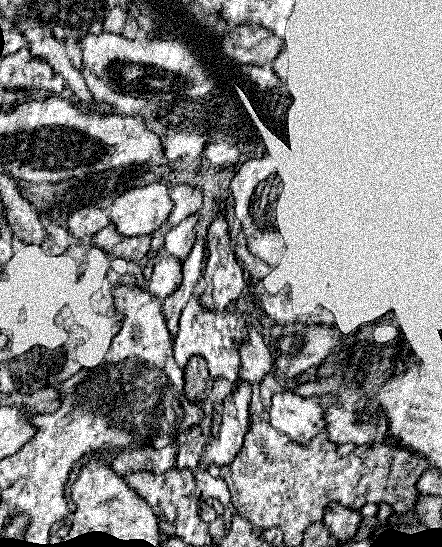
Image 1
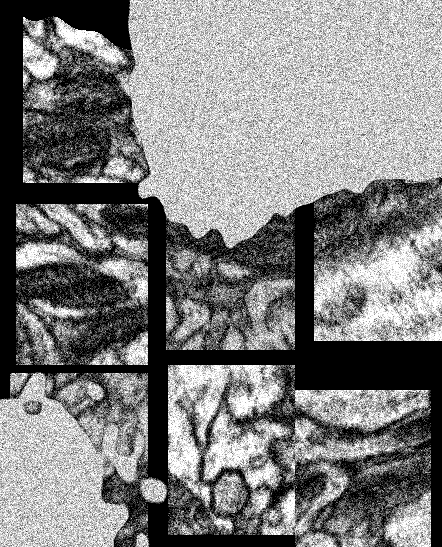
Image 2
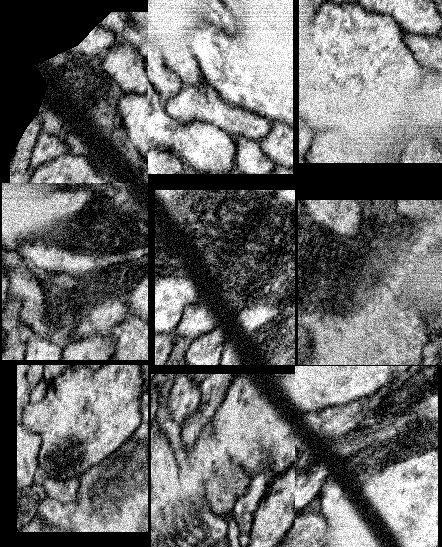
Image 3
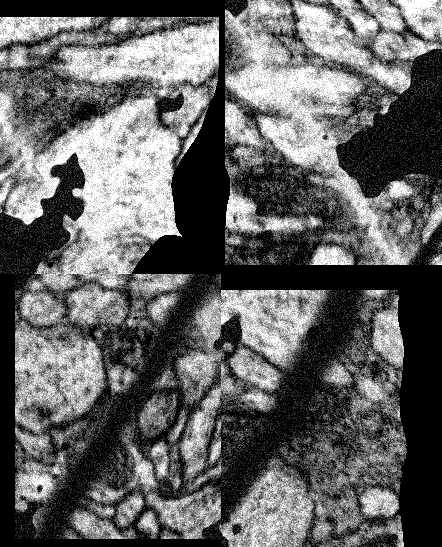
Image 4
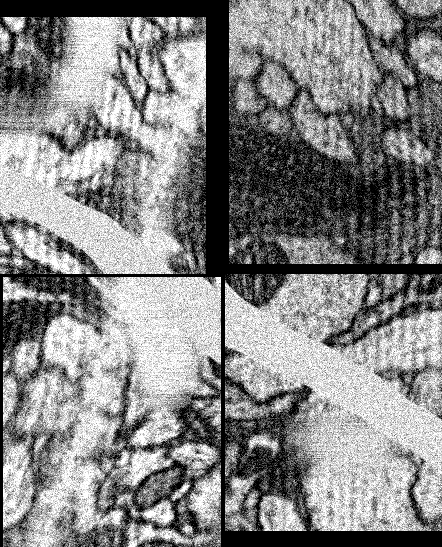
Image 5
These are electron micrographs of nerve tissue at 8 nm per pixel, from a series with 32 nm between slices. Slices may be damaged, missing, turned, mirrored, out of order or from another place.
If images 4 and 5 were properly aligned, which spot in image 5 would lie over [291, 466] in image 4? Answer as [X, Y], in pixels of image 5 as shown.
[358, 245]

